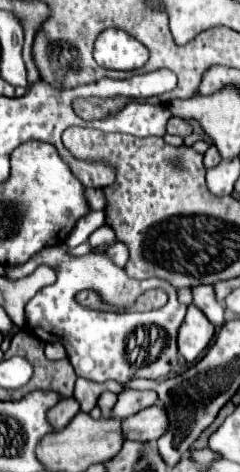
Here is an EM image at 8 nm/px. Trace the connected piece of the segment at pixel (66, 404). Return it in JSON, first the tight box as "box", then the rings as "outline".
{"box":[46,397,80,429],"outline":[[[70,397],[70,399],[62,399],[60,403],[56,403],[56,407],[50,413],[46,413],[46,419],[50,419],[50,425],[54,429],[64,429],[78,411],[80,411],[78,401]]]}

